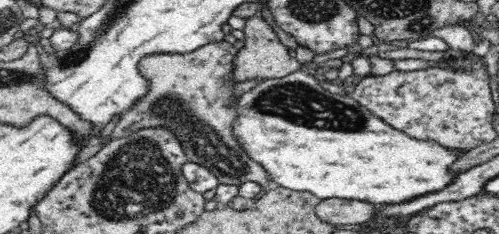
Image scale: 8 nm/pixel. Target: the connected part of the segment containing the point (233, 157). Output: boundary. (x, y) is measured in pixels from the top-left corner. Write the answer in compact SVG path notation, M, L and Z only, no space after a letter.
M222 40L218 43L208 43L186 55L162 54L145 57L140 61L140 72L148 78L150 91L140 103L136 103L130 111L126 111L119 118L110 136L106 137L106 141L120 139L143 127L166 126L181 140L188 162L206 167L220 184L242 185L252 181L264 185L270 182L264 168L252 162L240 148L236 137L232 136L231 121L235 118L235 102L232 103L233 106L226 106L226 103L232 97L232 86L236 84L231 83L231 75L229 75L236 52L237 49L232 43Z

